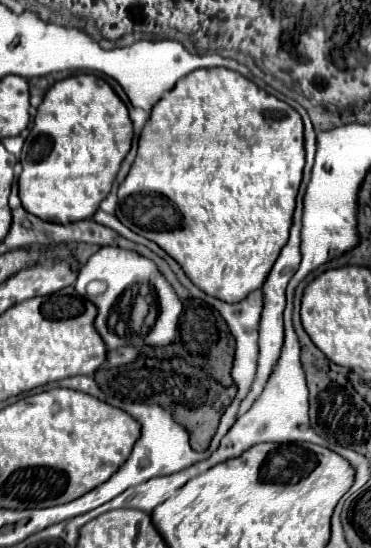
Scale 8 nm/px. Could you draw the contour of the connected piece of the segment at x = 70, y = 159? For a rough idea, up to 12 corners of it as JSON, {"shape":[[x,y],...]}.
{"shape":[[93,73],[57,81],[23,145],[21,205],[91,217],[131,141]]}

